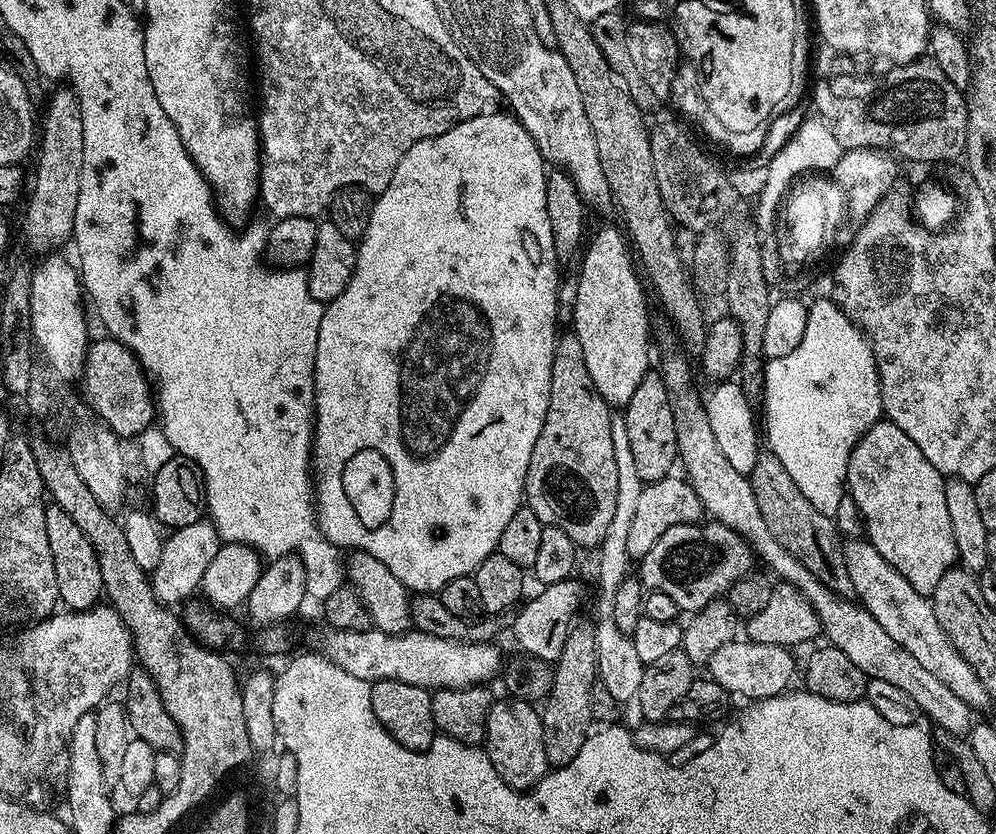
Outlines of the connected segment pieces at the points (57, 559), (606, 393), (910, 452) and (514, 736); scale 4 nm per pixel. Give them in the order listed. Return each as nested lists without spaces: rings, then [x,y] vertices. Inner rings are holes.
[[[48,506],[44,509],[46,518],[46,542],[50,542],[50,554],[54,558],[54,574],[58,578],[59,603],[65,609],[74,612],[87,612],[101,603],[104,583],[98,570],[98,558],[94,554],[94,546],[90,538],[78,530],[74,518],[60,508]]]
[[[617,228],[598,229],[593,234],[592,241],[588,240],[583,249],[582,259],[579,261],[580,272],[576,276],[578,298],[574,298],[570,323],[571,331],[578,342],[582,342],[586,370],[590,370],[590,378],[594,378],[598,394],[602,394],[604,401],[613,409],[623,410],[630,398],[634,398],[638,382],[642,382],[642,378],[650,370],[648,300],[644,297],[645,285],[638,275],[629,241],[621,229]]]
[[[887,418],[865,430],[850,454],[846,492],[857,503],[866,538],[926,597],[931,597],[942,574],[957,563],[944,482],[945,477],[926,462],[926,454]]]
[[[497,699],[488,711],[482,747],[488,753],[494,770],[498,770],[511,788],[531,790],[550,771],[546,746],[542,742],[540,712],[532,709],[528,700],[505,699]]]

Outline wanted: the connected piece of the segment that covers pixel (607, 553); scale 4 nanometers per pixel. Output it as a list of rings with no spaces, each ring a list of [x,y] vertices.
[[[613,415],[610,426],[610,438],[614,441],[614,463],[618,469],[618,502],[614,504],[614,518],[606,530],[606,538],[598,545],[600,557],[596,560],[596,572],[600,575],[600,620],[596,625],[596,670],[599,683],[616,700],[635,701],[638,686],[642,682],[644,663],[638,658],[635,639],[629,633],[618,630],[612,615],[614,614],[614,590],[622,586],[629,575],[630,557],[626,550],[626,541],[630,539],[630,526],[634,523],[634,510],[638,506],[645,482],[638,478],[638,469],[634,463],[634,453],[630,450],[630,437],[626,435],[626,422],[623,415]]]

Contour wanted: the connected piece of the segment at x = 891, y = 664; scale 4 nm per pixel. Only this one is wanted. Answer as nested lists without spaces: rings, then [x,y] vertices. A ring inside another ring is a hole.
[[[670,353],[658,365],[658,371],[674,410],[678,460],[682,468],[684,464],[686,479],[698,494],[705,513],[715,523],[730,526],[730,530],[734,530],[749,544],[759,563],[761,560],[773,577],[785,584],[793,584],[807,598],[810,606],[814,606],[814,614],[818,614],[823,639],[828,639],[825,641],[831,647],[842,650],[842,654],[846,654],[846,658],[850,658],[858,670],[868,675],[869,680],[881,680],[899,686],[903,692],[910,694],[910,698],[914,698],[921,713],[925,717],[929,716],[941,728],[941,733],[957,738],[967,737],[974,723],[974,709],[966,706],[966,702],[962,702],[962,698],[958,698],[950,686],[945,686],[936,675],[929,674],[906,649],[898,646],[898,642],[894,642],[894,638],[890,638],[890,634],[886,634],[886,630],[882,630],[878,621],[861,608],[855,599],[842,597],[818,582],[818,578],[814,578],[814,574],[810,574],[810,570],[806,570],[806,566],[802,566],[802,562],[798,562],[798,558],[794,558],[790,550],[786,550],[786,546],[782,546],[782,542],[770,534],[766,521],[762,519],[762,510],[758,510],[758,502],[754,502],[751,479],[730,466],[715,441],[702,396],[696,393],[692,385],[689,357],[679,355]]]

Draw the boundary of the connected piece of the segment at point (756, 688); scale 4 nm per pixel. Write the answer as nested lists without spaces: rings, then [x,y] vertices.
[[[737,638],[726,642],[726,646],[722,646],[715,651],[714,655],[708,659],[706,665],[707,675],[714,682],[718,682],[718,686],[724,688],[725,693],[736,696],[745,696],[745,701],[755,702],[758,700],[765,700],[771,696],[779,696],[781,692],[789,691],[792,680],[792,675],[797,675],[798,660],[791,656],[789,649],[782,644],[759,644],[747,638]]]

